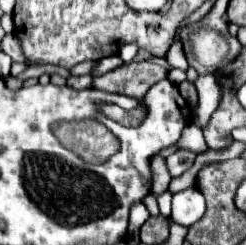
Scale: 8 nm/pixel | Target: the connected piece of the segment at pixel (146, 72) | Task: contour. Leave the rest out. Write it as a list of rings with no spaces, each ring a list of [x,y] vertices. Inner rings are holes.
[[[141,60],[123,64],[103,76],[93,76],[93,86],[111,93],[129,94],[141,100],[145,92],[163,78],[167,78],[167,70],[161,64]]]

